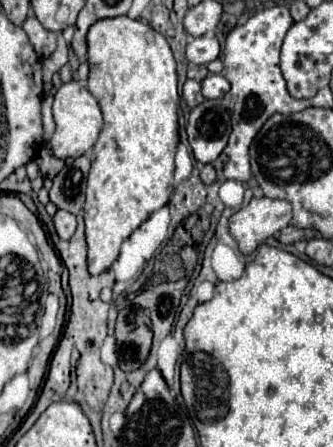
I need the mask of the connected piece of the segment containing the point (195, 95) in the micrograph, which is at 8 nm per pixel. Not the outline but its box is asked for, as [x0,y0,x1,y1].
[183,79,203,109]

